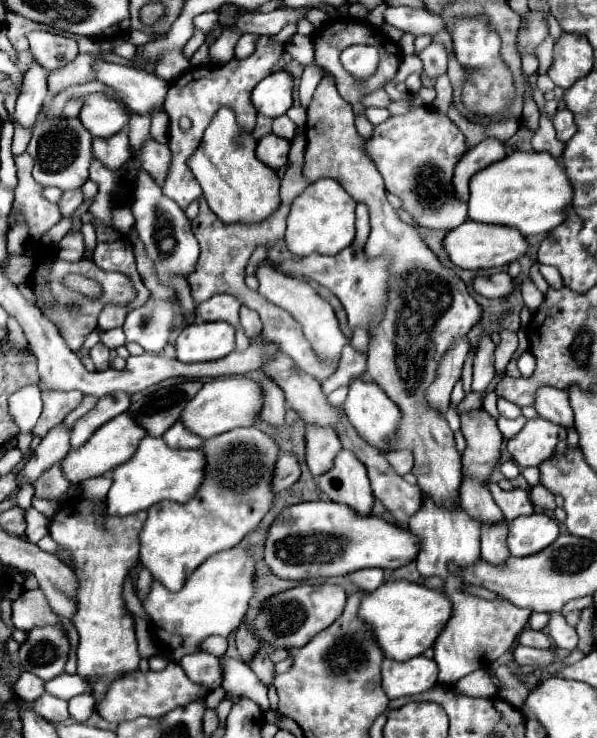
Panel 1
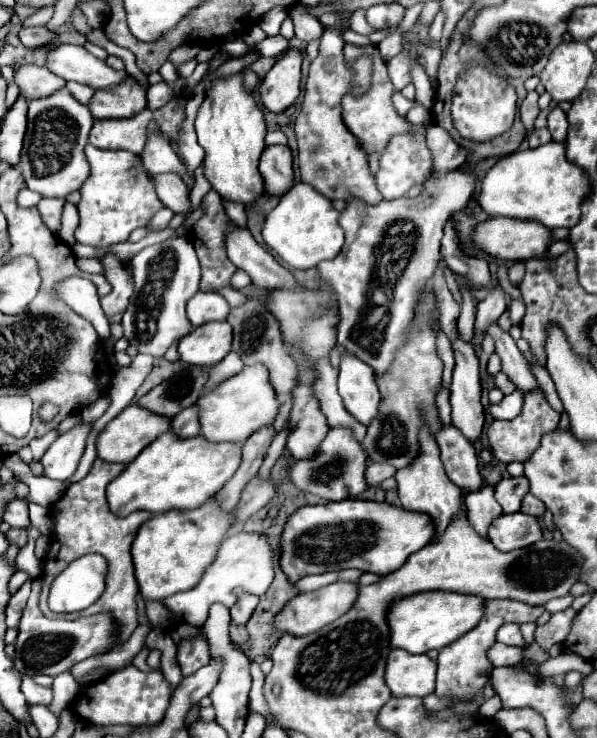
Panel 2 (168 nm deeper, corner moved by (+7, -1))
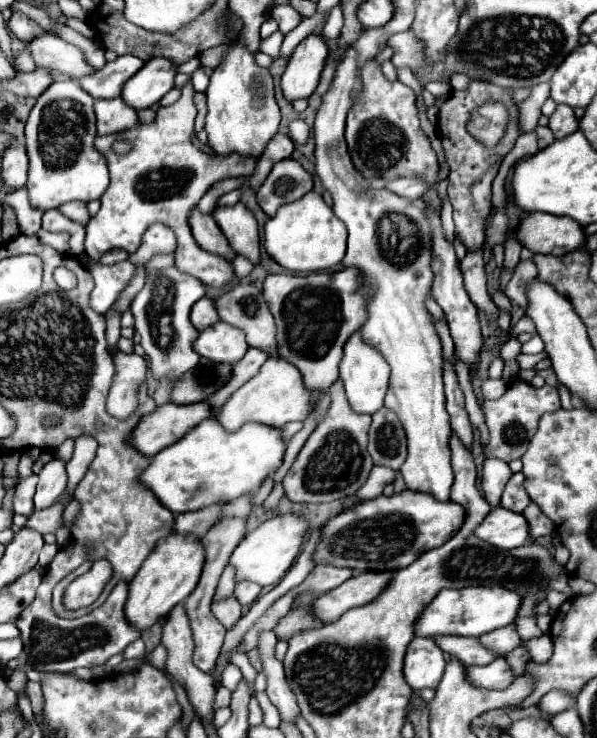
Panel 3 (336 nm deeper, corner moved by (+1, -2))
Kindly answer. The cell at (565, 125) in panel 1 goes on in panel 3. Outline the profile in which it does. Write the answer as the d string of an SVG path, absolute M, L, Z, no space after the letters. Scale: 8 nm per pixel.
M558 105L550 117L548 127L552 129L556 139L562 139L562 137L578 131L578 119L574 115L574 109L570 109L568 105Z

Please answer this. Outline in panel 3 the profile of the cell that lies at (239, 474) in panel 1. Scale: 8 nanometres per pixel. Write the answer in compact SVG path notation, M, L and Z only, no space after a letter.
M168 535L164 541L156 545L156 549L148 555L140 573L130 581L130 593L126 601L126 619L138 629L150 629L160 617L166 617L174 605L184 601L194 587L198 585L198 577L204 565L204 547L194 537L184 535Z

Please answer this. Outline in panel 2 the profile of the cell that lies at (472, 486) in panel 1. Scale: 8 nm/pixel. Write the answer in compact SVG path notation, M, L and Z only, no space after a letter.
M448 426L436 434L436 442L440 446L442 464L448 478L468 494L478 492L484 482L478 472L476 452L470 440L466 440L454 426Z

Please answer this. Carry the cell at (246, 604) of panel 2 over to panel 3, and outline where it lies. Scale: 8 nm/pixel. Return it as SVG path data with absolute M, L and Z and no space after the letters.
M242 581L242 583L236 585L234 595L238 597L238 601L240 601L242 605L250 605L250 603L254 603L254 601L258 599L260 587L254 585L254 583L250 583L250 581Z

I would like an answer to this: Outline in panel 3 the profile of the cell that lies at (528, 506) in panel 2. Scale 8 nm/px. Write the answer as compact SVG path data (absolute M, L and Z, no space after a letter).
M528 505L524 511L524 517L528 521L528 529L530 529L530 543L542 535L552 535L554 533L554 523L538 509L538 505Z

